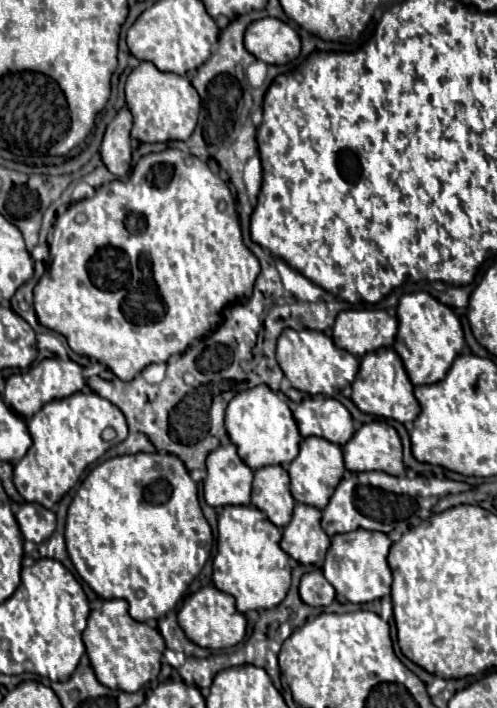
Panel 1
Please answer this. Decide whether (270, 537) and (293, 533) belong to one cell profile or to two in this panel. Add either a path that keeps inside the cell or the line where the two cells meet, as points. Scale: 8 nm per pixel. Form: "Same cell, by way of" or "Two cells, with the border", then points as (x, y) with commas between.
Two cells, with the border (282, 530), (280, 548), (282, 548), (282, 550), (284, 550), (284, 552), (286, 552), (286, 554), (289, 557)

